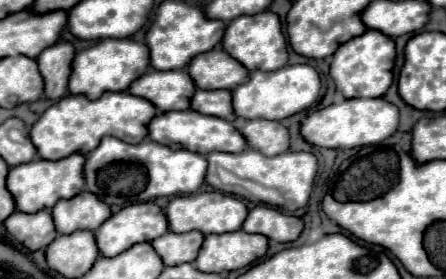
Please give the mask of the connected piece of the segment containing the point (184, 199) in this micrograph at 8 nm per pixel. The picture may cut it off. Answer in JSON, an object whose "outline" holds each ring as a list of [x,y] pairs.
{"outline":[[[212,190],[212,192],[196,192],[196,194],[172,198],[170,204],[166,206],[166,216],[168,216],[172,232],[200,230],[202,234],[222,234],[222,232],[240,230],[248,216],[248,208],[240,198]]]}

